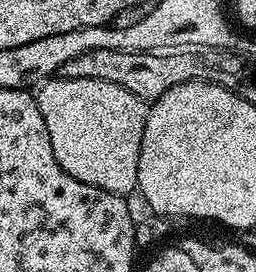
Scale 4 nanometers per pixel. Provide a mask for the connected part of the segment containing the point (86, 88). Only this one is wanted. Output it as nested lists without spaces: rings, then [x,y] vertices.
[[[49,78],[40,85],[40,88],[41,92],[36,93],[37,105],[43,114],[43,122],[47,122],[51,150],[55,150],[55,158],[59,166],[63,166],[67,174],[79,178],[79,182],[87,182],[91,186],[99,186],[103,190],[122,194],[134,191],[137,187],[137,167],[139,150],[143,142],[143,126],[147,122],[149,113],[146,101],[131,94],[131,90],[123,90],[123,86],[115,86],[115,82],[99,82],[95,78],[70,80]]]

